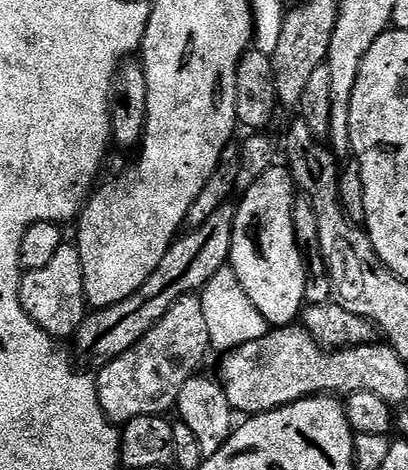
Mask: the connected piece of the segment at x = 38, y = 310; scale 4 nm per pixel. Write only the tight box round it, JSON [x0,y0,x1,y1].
[20,241,89,341]

